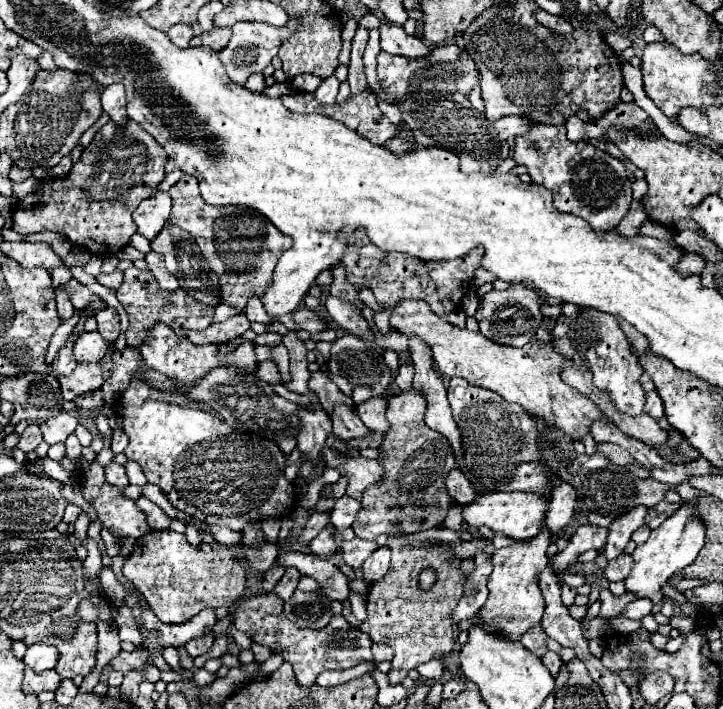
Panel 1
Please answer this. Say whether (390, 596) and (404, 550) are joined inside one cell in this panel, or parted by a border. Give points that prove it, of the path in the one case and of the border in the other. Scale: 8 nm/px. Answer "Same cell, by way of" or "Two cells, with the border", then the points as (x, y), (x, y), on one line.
Same cell, by way of (409, 565)

